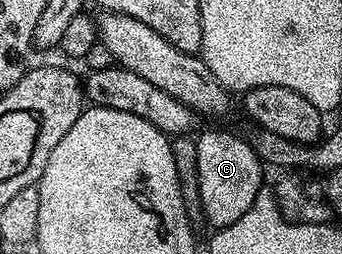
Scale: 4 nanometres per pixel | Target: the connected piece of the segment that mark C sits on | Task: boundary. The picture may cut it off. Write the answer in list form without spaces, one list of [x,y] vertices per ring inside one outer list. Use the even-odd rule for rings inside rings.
[[[205,130],[196,135],[197,155],[199,156],[199,196],[201,197],[201,213],[204,221],[210,222],[213,228],[220,228],[227,224],[235,224],[251,204],[255,204],[255,196],[263,189],[261,170],[263,163],[259,155],[253,151],[252,145],[245,142],[237,134],[229,130]]]

